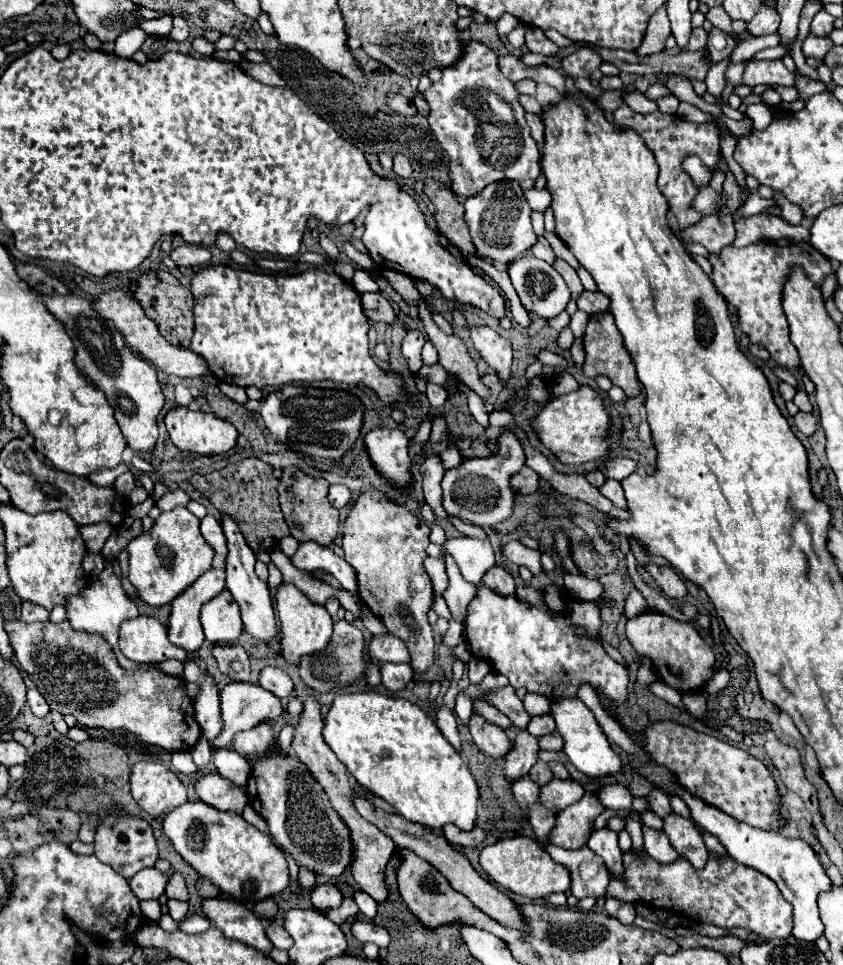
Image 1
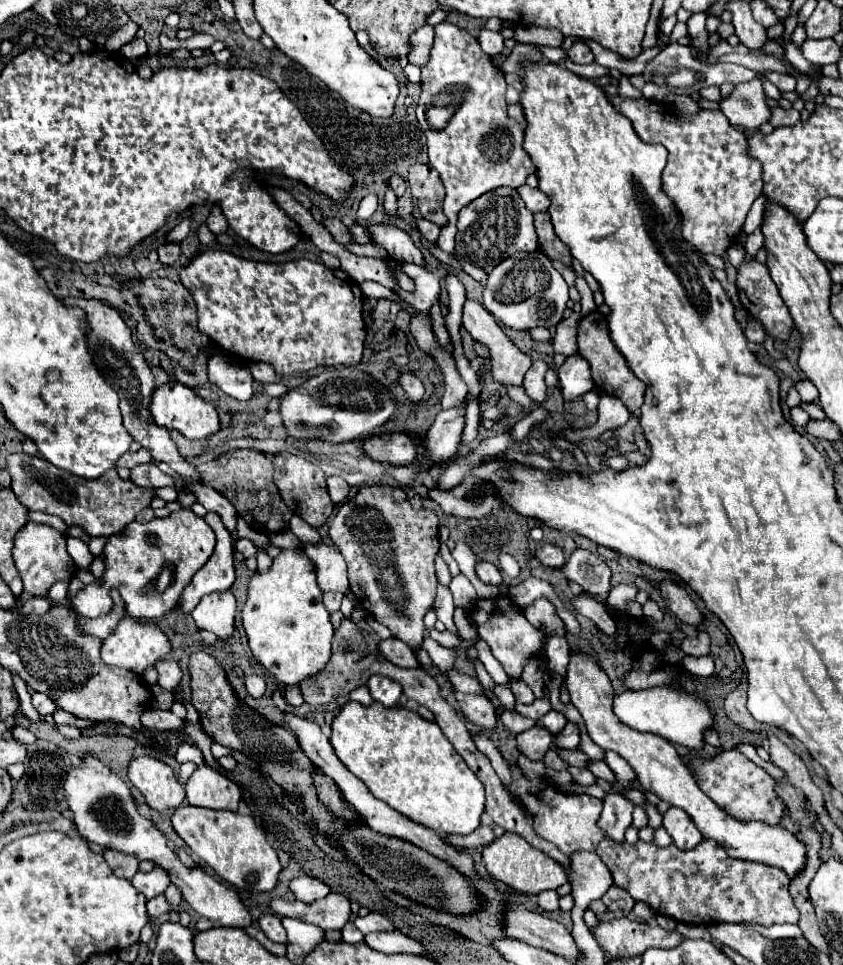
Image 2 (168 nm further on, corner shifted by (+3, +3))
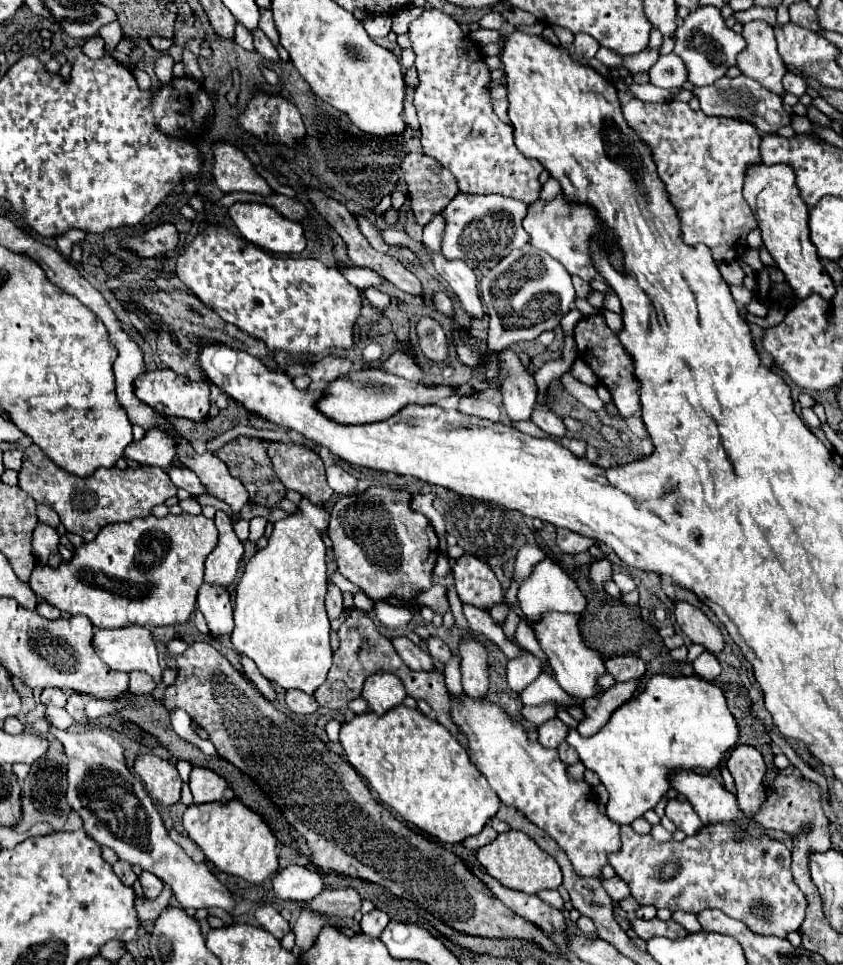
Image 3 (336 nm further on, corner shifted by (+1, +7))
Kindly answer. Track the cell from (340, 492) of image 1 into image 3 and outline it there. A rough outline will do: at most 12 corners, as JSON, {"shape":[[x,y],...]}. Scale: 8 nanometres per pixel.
{"shape":[[338,465],[326,469],[328,485],[338,495],[356,489],[356,477]]}

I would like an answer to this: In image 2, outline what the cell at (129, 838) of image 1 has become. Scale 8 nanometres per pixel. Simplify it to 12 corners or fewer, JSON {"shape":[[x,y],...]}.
{"shape":[[104,849],[106,863],[122,879],[132,879],[140,861],[114,849]]}

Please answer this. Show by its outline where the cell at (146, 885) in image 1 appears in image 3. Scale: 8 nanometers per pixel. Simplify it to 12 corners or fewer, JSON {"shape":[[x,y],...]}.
{"shape":[[142,871],[140,885],[144,897],[156,899],[164,883],[152,873]]}

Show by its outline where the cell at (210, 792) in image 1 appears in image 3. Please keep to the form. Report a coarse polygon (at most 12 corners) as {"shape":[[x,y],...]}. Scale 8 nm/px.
{"shape":[[192,769],[194,803],[234,799],[228,783],[210,769]]}

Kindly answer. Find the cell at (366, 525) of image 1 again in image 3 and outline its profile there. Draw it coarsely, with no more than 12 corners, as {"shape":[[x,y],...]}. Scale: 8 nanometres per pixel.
{"shape":[[410,493],[338,497],[338,571],[368,597],[430,589],[438,537]]}

